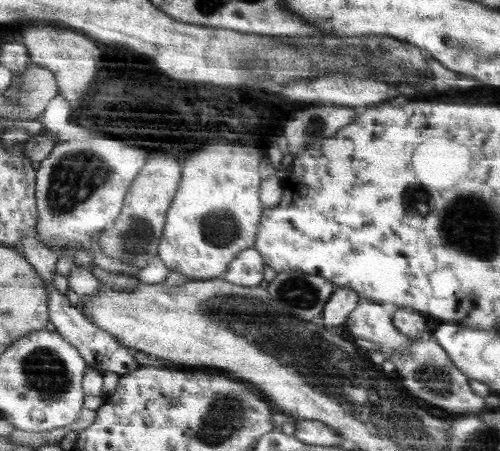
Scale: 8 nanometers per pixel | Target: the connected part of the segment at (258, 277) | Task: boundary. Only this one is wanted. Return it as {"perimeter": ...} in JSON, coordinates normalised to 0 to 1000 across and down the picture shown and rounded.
{"perimeter":[[[512,548],[496,550],[486,554],[464,581],[448,621],[454,616],[456,625],[476,634],[520,636],[530,619],[532,592],[534,585],[524,561]]]}

